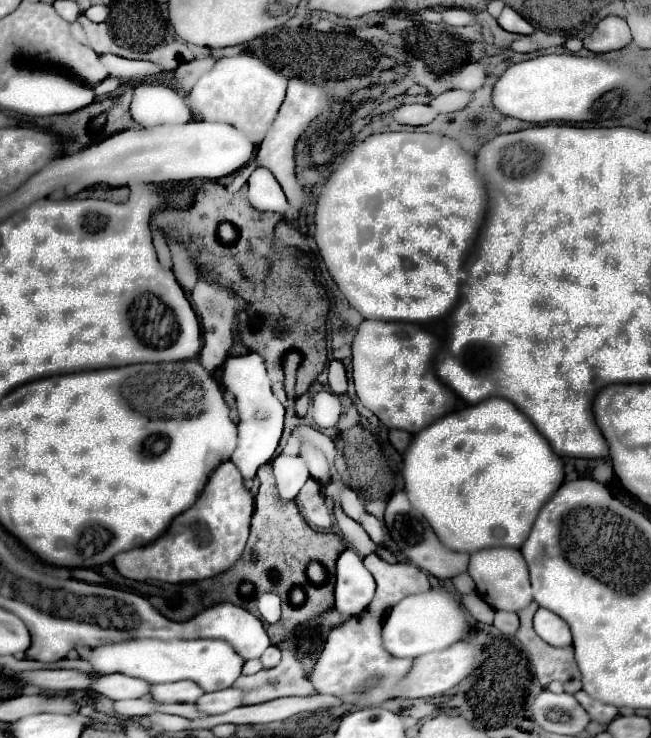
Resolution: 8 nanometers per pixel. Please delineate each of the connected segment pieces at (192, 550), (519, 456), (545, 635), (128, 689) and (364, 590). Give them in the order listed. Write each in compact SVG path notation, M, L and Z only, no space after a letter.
M225 461L213 471L201 497L171 521L165 535L155 539L157 557L153 551L155 543L149 543L115 555L113 565L123 577L135 581L159 579L165 583L187 583L215 577L227 571L241 557L249 537L251 515L253 497L245 489L237 467L231 461Z
M489 397L477 405L457 409L429 427L413 435L403 453L403 491L411 505L427 519L437 539L447 549L483 549L483 547L515 547L523 545L535 511L561 487L563 461L551 451L551 445L533 423L501 397Z
M543 607L537 609L533 617L533 629L549 645L555 645L555 647L571 645L571 631L567 623L549 609L543 609Z
M119 673L93 675L91 691L101 693L109 699L135 699L135 697L145 697L149 693L149 685L139 679L119 675Z
M345 549L337 559L337 581L335 581L334 608L351 617L361 613L375 595L375 581L365 569L363 559L355 551Z

